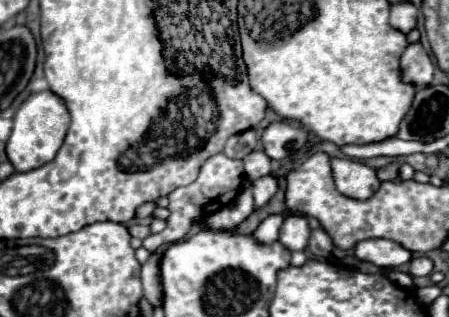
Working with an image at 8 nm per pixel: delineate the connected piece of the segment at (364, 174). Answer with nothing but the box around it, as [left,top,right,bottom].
[332,159,380,199]

